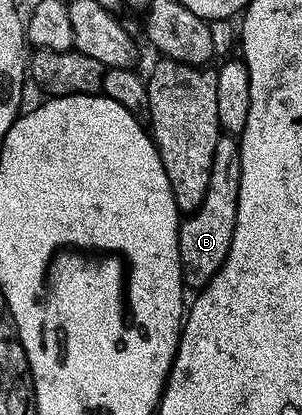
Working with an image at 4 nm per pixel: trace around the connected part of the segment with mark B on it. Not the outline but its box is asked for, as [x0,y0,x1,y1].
[180,137,242,293]

